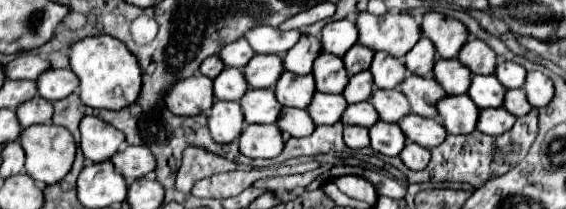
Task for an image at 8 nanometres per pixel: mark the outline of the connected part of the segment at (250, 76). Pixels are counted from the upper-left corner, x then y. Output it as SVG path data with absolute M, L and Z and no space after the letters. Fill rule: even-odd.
M255 55L249 61L249 65L243 67L249 87L253 87L253 89L273 87L279 81L283 71L285 71L285 67L283 67L283 59L279 55Z

